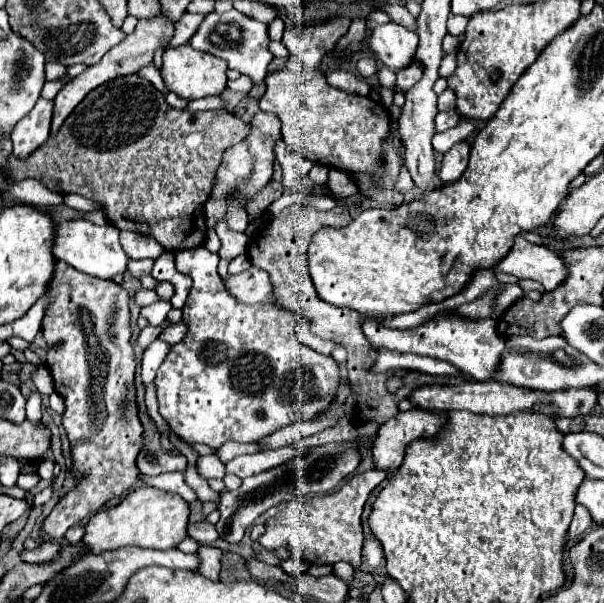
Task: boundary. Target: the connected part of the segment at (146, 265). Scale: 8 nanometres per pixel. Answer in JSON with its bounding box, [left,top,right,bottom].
[128,258,156,288]

